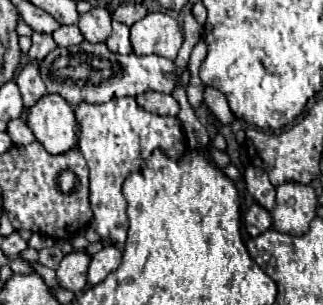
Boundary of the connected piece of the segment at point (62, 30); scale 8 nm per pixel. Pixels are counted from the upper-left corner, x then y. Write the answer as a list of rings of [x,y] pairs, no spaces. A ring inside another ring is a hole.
[[[60,26],[54,34],[52,34],[54,42],[58,46],[74,46],[74,44],[80,44],[84,40],[84,36],[80,34],[78,26]]]

